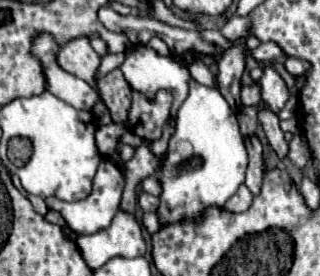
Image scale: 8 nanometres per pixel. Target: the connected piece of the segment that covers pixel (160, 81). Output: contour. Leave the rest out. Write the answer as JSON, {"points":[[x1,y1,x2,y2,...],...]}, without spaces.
{"points":[[133,46,125,52,125,60,123,64,119,66,127,84,131,86,131,90,135,92,141,92,143,96,147,96,149,100,155,98,155,94,159,90,173,90,175,92,175,100,171,104,171,116,177,114,179,106,183,104,183,100,187,98,189,94,189,80,191,80,191,74,189,70,185,68,183,62,179,62,175,56,159,56,155,50,151,50,149,46]]}

